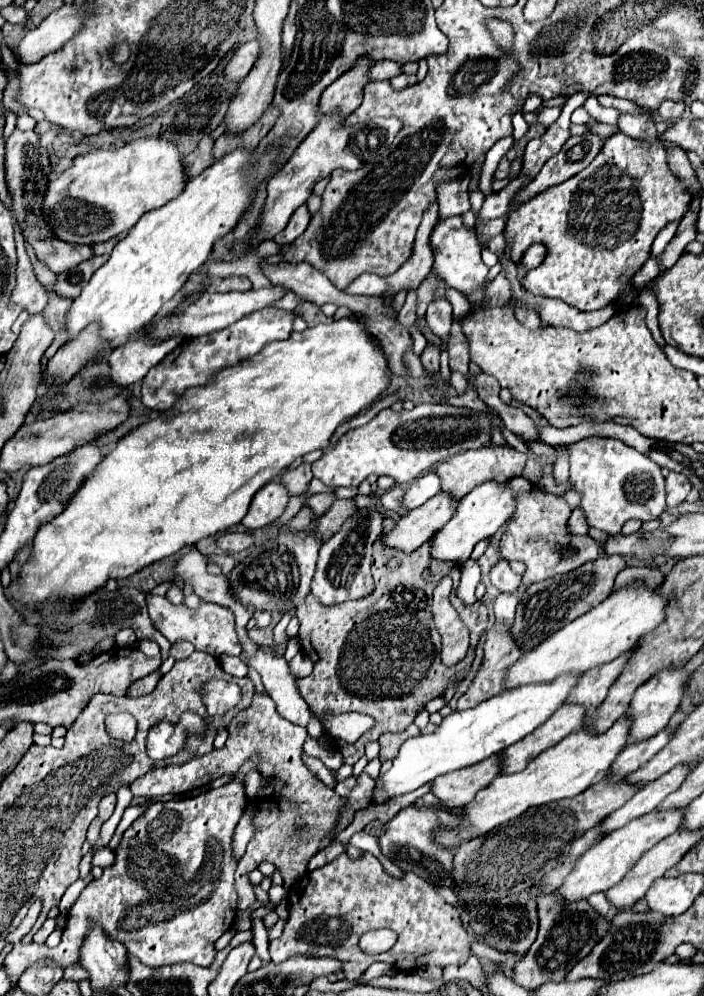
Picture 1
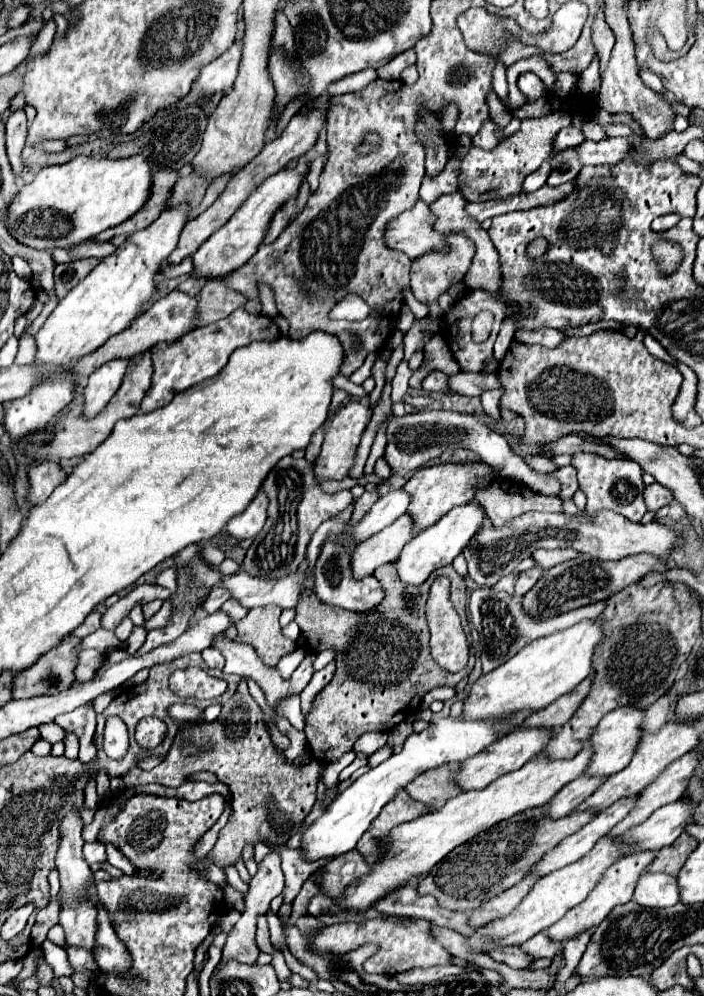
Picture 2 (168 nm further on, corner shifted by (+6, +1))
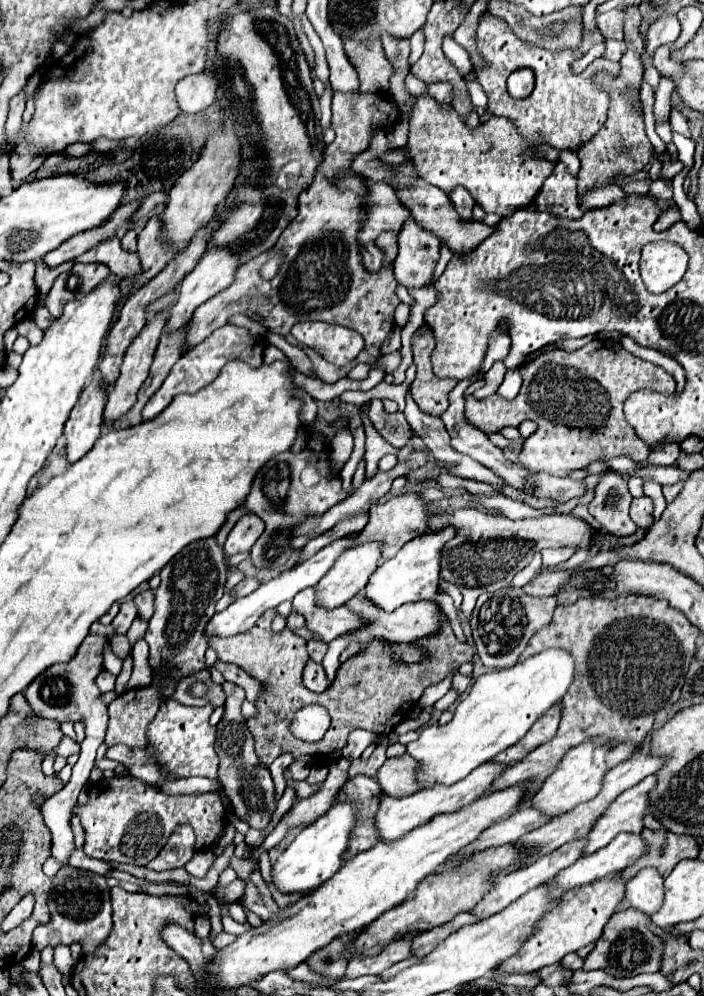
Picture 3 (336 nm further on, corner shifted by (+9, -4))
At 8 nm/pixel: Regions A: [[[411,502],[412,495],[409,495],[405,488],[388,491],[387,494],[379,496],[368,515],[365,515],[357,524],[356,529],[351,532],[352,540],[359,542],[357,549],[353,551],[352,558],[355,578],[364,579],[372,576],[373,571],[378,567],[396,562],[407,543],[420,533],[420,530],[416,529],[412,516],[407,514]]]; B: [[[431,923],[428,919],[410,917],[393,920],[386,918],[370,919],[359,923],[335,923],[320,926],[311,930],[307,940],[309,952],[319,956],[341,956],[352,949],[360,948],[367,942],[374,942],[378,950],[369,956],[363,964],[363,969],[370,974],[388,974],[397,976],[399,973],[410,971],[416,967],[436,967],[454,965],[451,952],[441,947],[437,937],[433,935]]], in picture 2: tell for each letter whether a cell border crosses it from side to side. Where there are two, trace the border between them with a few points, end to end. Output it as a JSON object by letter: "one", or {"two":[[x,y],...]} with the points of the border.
{"A":{"two":[[406,514],[401,514],[381,530],[359,542]]},"B":"one"}

